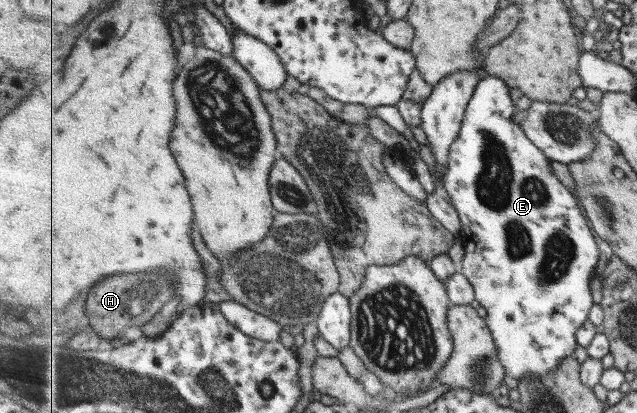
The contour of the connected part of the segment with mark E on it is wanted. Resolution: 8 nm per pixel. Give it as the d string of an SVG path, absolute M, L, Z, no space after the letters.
M484 73L480 85L477 86L476 93L473 94L472 101L469 102L464 126L450 149L450 160L447 171L444 173L444 186L452 197L453 205L460 212L461 232L468 237L467 242L463 244L465 256L461 261L459 271L469 278L475 288L476 299L487 311L485 318L488 321L489 329L492 331L495 344L497 344L499 359L503 362L506 373L520 382L521 379L537 379L537 377L545 377L547 373L557 371L561 362L573 355L573 351L575 351L578 344L577 332L589 320L592 307L595 305L593 295L591 295L591 279L597 275L596 267L601 256L599 243L595 241L595 235L593 235L593 231L591 231L591 227L589 227L589 223L587 223L587 219L585 219L585 215L583 215L583 211L581 211L581 207L575 199L575 193L571 193L571 190L563 185L556 172L553 171L550 159L528 138L519 124L519 119L514 119L516 113L519 112L513 105L511 95L509 95L509 84L497 76Z

